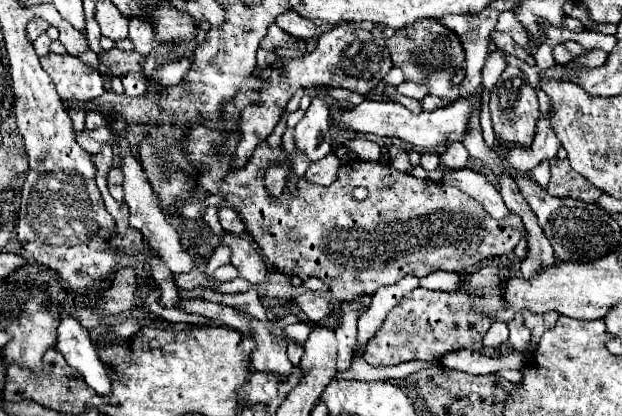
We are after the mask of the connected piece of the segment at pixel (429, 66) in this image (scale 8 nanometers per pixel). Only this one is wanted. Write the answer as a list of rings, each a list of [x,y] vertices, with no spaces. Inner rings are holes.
[[[420,20],[418,24],[406,24],[406,28],[396,30],[396,34],[386,40],[386,46],[390,50],[392,64],[402,68],[406,80],[426,84],[430,94],[438,98],[444,100],[458,98],[460,86],[452,86],[450,80],[464,66],[464,52],[458,36],[450,32],[446,26],[442,26],[436,20]]]

